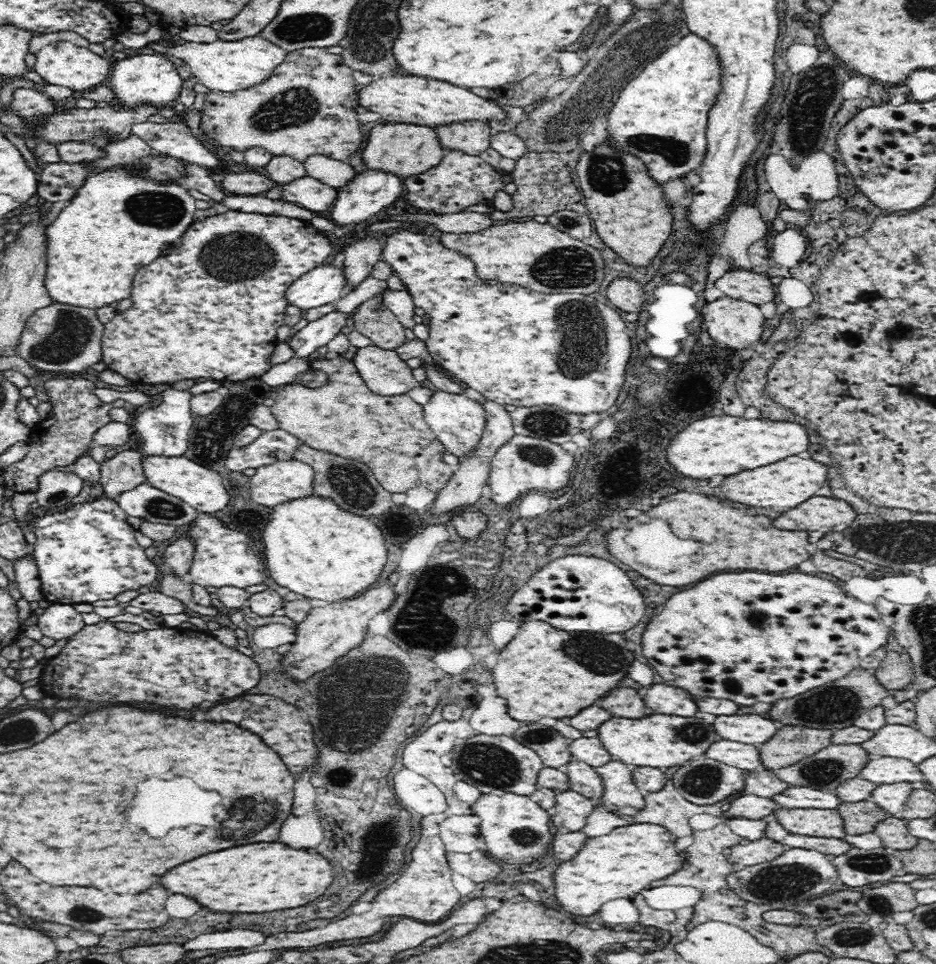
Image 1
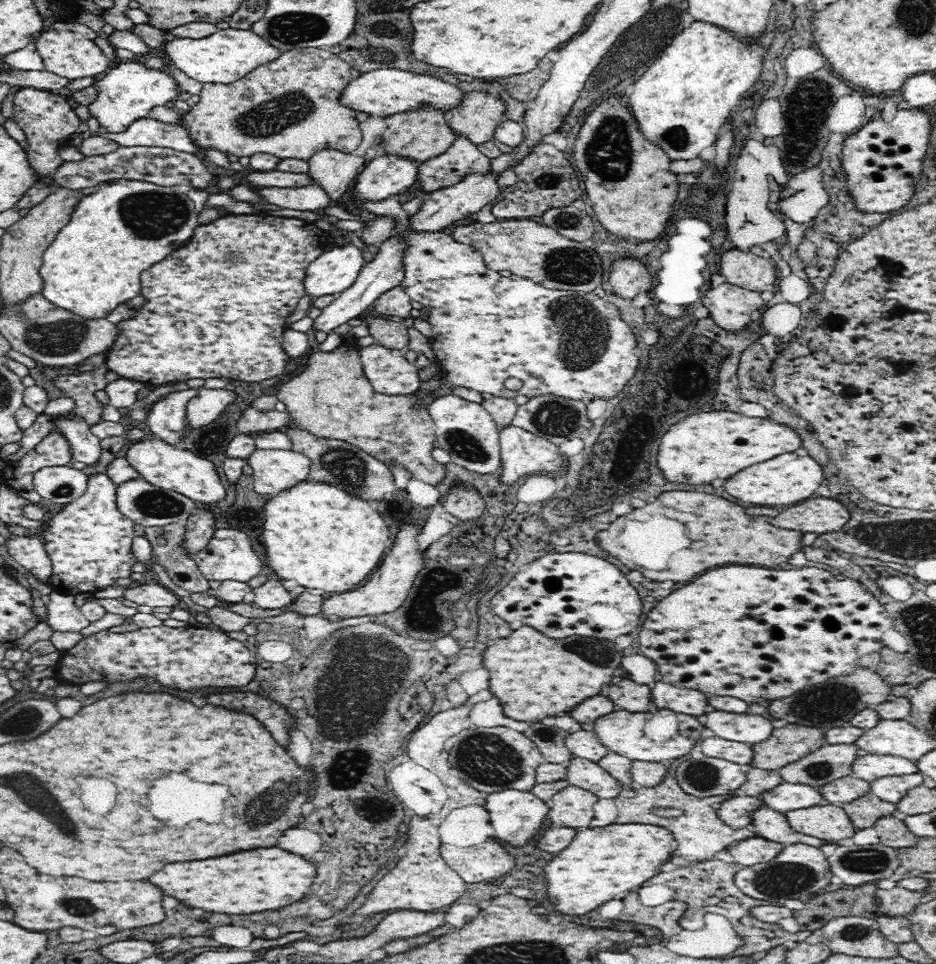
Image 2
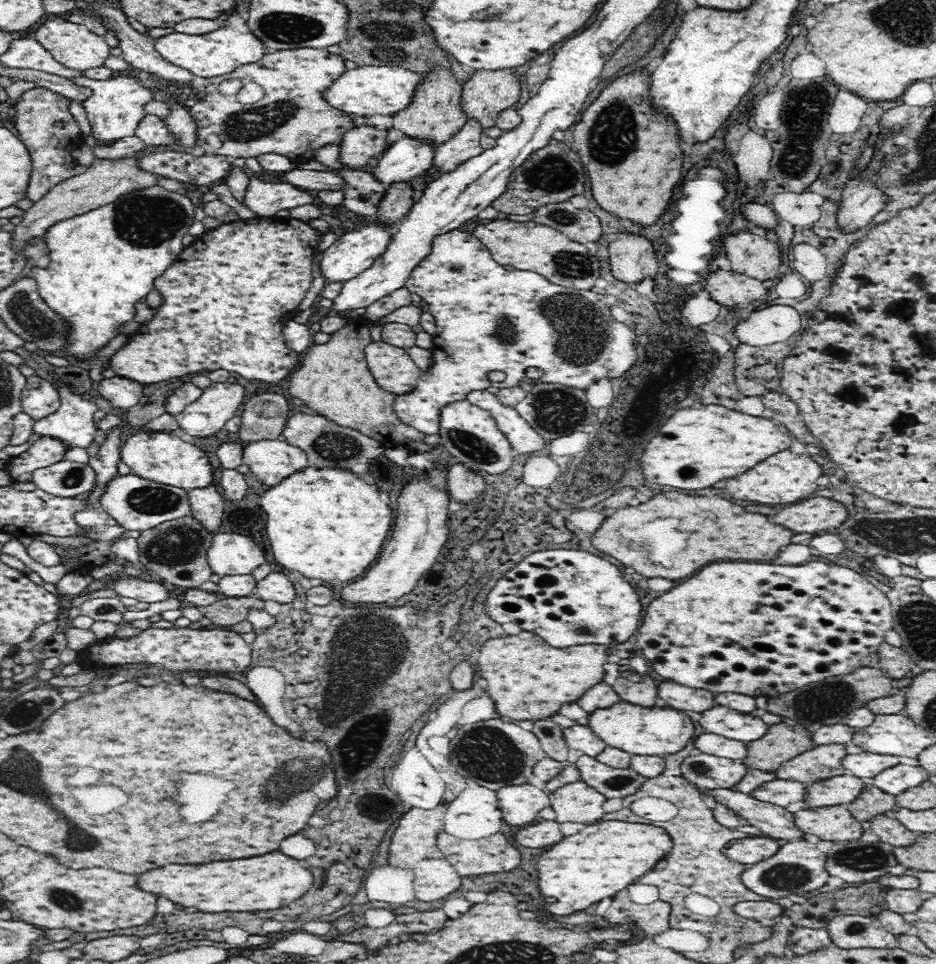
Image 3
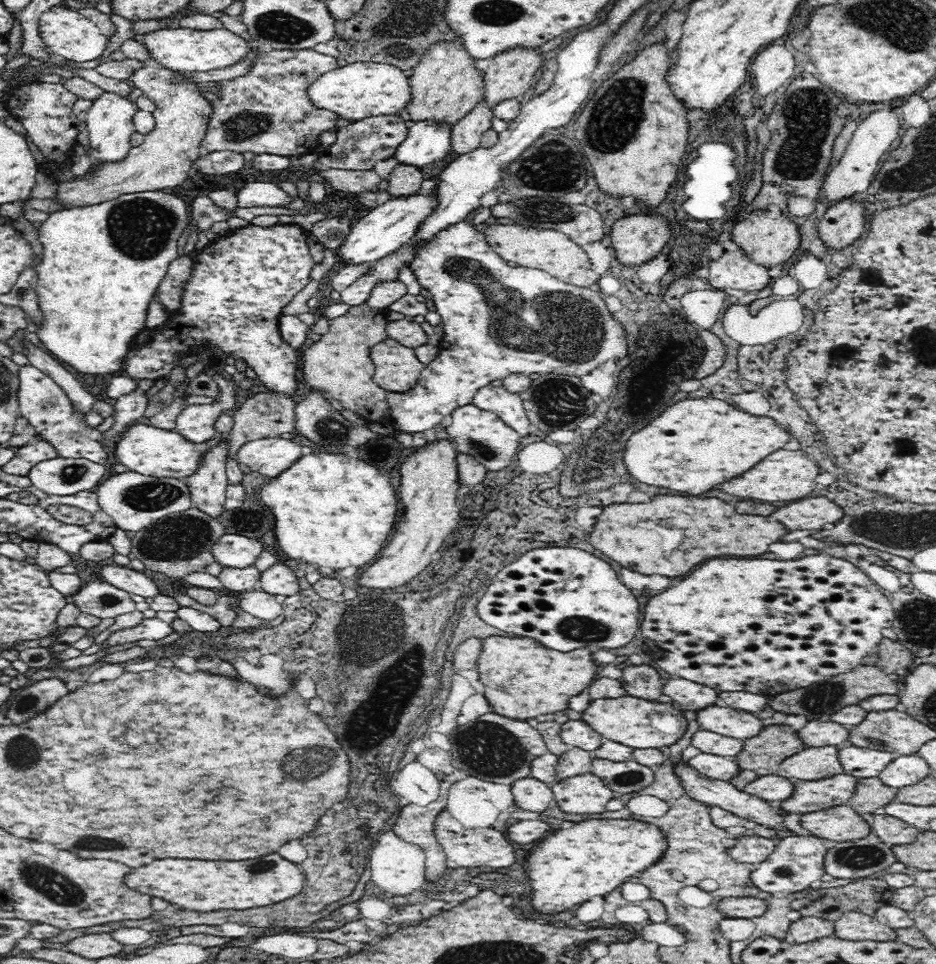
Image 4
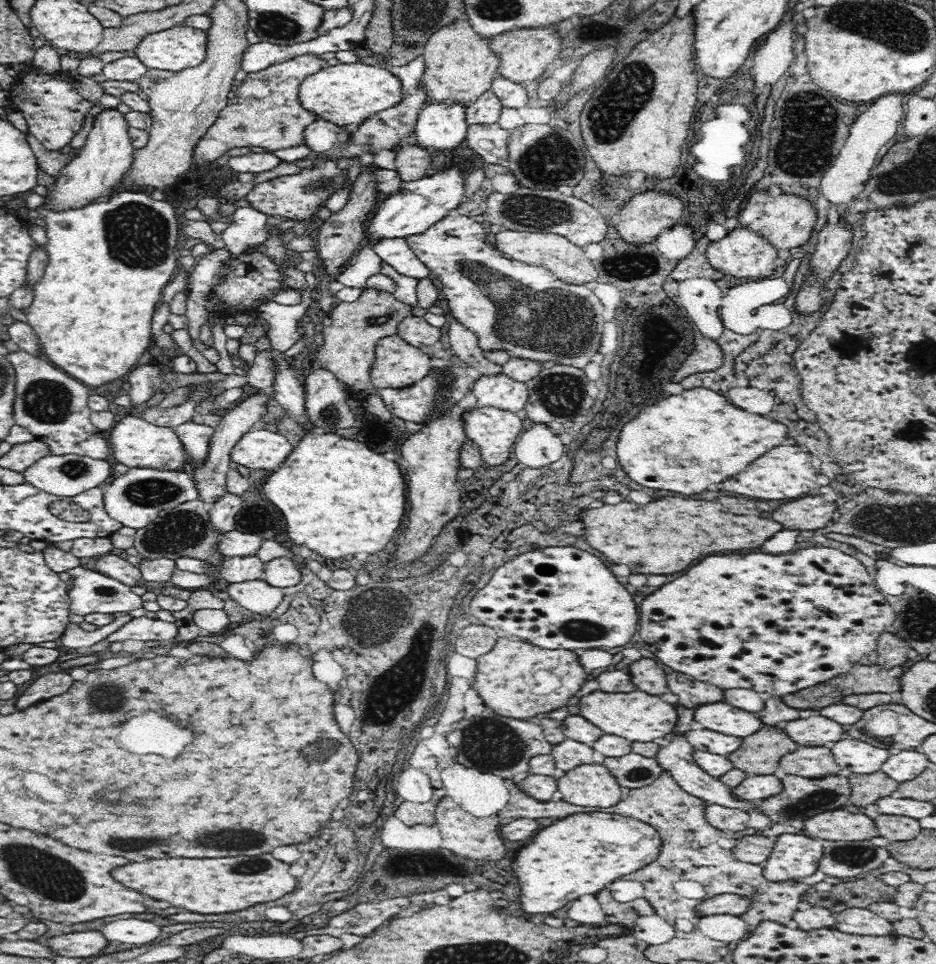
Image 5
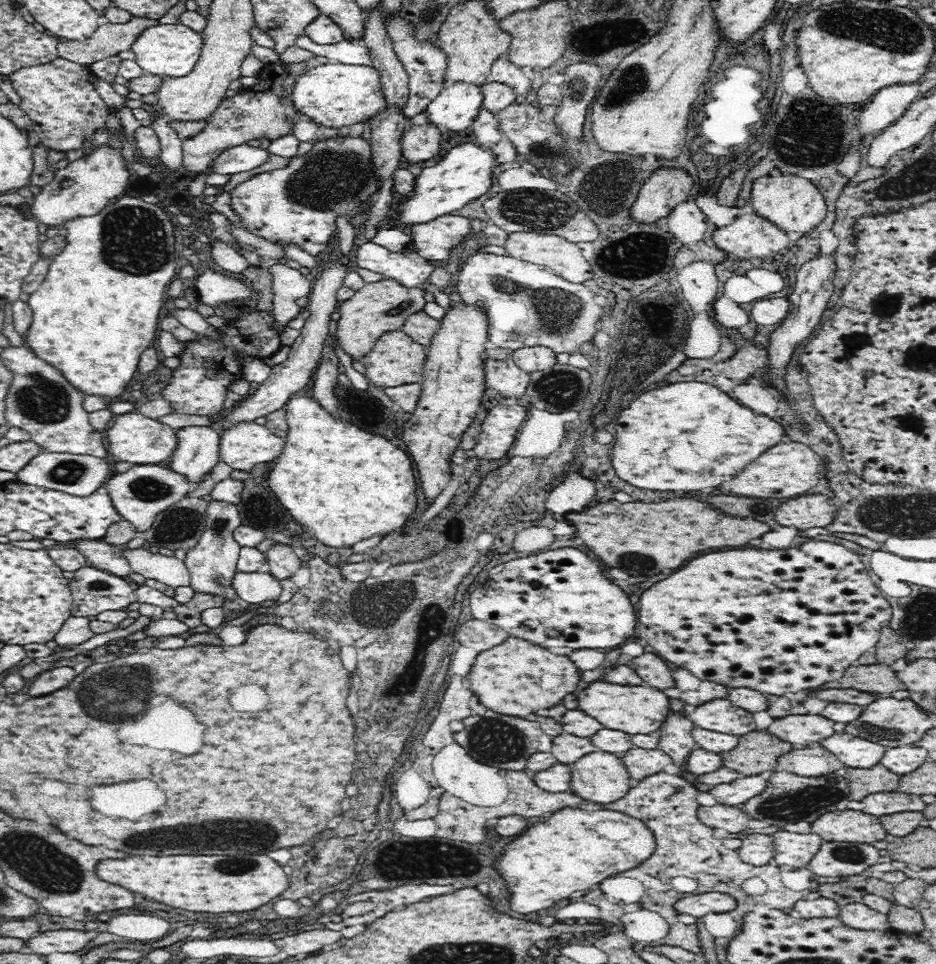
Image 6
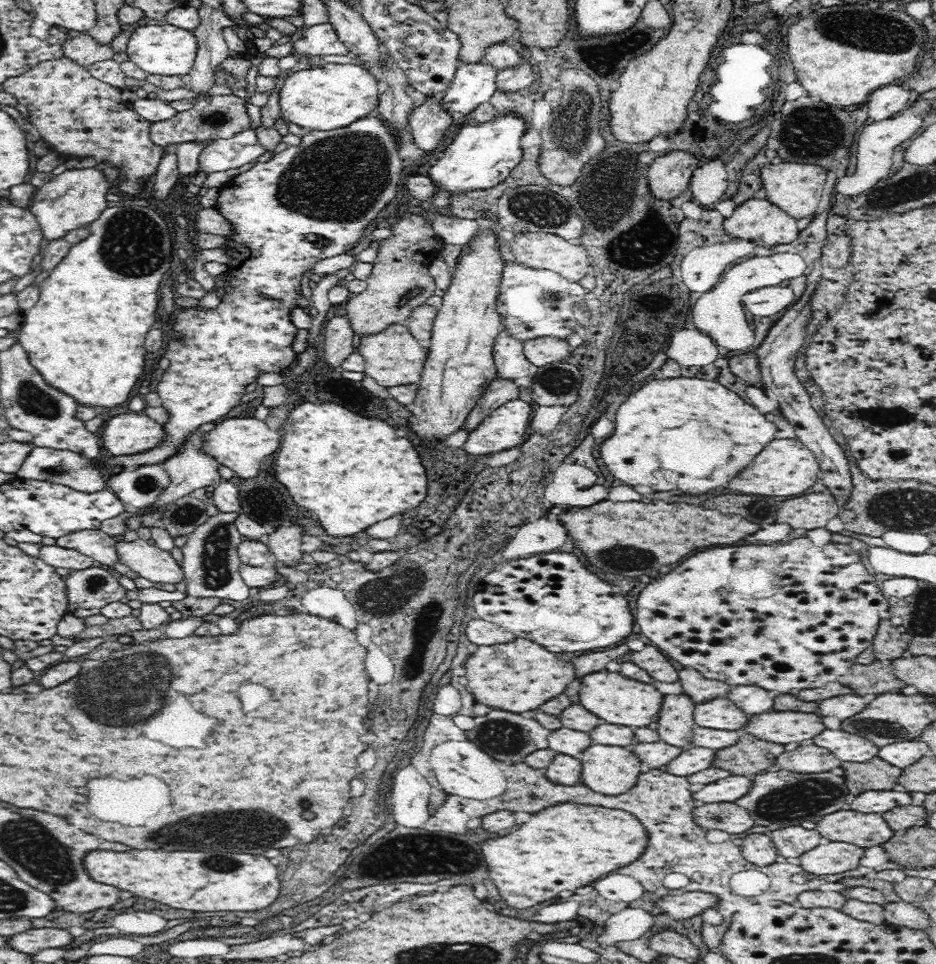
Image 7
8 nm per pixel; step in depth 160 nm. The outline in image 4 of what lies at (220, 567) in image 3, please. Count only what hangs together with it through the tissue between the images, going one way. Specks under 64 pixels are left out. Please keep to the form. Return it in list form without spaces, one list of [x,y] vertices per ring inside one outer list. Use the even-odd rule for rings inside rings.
[[[226,533],[218,538],[211,551],[220,566],[246,568],[254,565],[256,558],[260,556],[262,544],[254,538]]]

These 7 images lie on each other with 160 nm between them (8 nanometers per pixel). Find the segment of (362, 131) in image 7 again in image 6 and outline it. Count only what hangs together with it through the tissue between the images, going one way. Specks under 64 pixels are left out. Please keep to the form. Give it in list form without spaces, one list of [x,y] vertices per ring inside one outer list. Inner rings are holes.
[[[330,138],[314,144],[306,156],[292,156],[284,168],[256,174],[237,184],[230,192],[231,206],[251,234],[282,247],[294,243],[316,257],[330,248],[336,216],[362,215],[381,183],[368,140],[346,138],[338,144]],[[252,312],[252,314],[242,314],[240,320],[232,322],[224,332],[222,332],[222,342],[212,342],[208,338],[200,338],[198,342],[190,342],[184,350],[184,354],[180,353],[180,368],[172,370],[172,378],[166,388],[162,390],[162,398],[166,398],[166,402],[172,402],[176,414],[180,415],[198,415],[211,417],[218,414],[223,408],[226,393],[230,391],[230,384],[234,384],[236,380],[241,378],[241,358],[254,357],[264,359],[272,356],[283,342],[283,327],[272,326],[272,316],[264,314],[264,312]]]

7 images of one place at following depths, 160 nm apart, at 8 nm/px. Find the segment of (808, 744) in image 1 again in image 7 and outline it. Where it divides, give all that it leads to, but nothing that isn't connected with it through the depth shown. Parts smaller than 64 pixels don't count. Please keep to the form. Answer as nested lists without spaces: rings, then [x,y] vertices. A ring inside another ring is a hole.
[[[744,734],[744,736],[741,736],[740,740],[737,741],[737,744],[715,752],[713,766],[730,771],[732,775],[751,777],[766,771],[768,766],[775,764],[777,756],[784,751],[785,748],[782,744],[758,740],[758,738],[752,736],[752,734]]]

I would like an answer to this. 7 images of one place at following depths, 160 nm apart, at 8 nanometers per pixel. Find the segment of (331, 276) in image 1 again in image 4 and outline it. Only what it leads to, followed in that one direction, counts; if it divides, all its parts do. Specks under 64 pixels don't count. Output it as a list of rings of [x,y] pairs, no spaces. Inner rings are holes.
[[[439,190],[430,192],[428,196],[414,196],[410,194],[404,197],[385,197],[379,202],[377,208],[366,212],[367,216],[358,220],[352,226],[352,232],[346,236],[346,240],[337,250],[337,266],[360,265],[363,263],[374,263],[391,252],[406,246],[416,235],[420,227],[427,222],[429,216],[435,214],[441,203]]]

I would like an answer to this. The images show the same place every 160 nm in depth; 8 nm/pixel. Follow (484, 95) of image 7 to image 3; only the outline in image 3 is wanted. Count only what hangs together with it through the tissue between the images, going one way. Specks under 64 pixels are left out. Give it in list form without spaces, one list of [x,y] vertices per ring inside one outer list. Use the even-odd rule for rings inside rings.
[[[404,136],[388,146],[378,158],[377,167],[370,171],[382,184],[408,182],[433,166],[435,148],[427,140]]]

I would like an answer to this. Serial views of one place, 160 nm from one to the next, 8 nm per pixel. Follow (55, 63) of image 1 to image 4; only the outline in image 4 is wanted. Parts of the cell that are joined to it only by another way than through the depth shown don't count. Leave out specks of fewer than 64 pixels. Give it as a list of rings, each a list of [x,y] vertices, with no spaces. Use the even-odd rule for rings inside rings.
[[[54,5],[41,13],[38,20],[38,32],[44,44],[54,53],[72,62],[90,62],[100,58],[107,49],[108,38],[99,28],[76,9],[66,5]]]

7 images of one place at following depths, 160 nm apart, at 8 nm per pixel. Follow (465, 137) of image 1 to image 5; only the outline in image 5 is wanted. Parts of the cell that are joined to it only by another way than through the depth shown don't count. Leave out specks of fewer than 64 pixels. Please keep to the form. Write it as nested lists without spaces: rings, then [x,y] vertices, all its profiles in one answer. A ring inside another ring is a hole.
[[[553,24],[538,27],[517,27],[516,29],[506,29],[498,36],[491,39],[490,47],[499,55],[499,67],[497,74],[512,82],[522,84],[530,80],[536,80],[538,76],[546,72],[548,64],[558,58],[561,40],[556,34]]]

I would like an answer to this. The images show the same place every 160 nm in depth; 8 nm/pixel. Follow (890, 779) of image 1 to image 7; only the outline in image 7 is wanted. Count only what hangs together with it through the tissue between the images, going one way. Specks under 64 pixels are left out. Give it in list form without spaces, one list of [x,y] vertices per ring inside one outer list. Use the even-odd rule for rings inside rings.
[[[827,729],[814,738],[814,744],[830,750],[841,761],[864,762],[879,754],[879,748],[866,738],[843,729]]]

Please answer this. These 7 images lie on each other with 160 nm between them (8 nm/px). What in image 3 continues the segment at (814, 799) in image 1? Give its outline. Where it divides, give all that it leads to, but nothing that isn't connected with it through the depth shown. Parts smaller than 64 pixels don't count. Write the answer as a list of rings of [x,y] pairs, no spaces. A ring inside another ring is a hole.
[[[776,778],[770,782],[764,782],[750,794],[758,800],[787,808],[794,802],[805,800],[805,788],[806,786],[802,783]]]

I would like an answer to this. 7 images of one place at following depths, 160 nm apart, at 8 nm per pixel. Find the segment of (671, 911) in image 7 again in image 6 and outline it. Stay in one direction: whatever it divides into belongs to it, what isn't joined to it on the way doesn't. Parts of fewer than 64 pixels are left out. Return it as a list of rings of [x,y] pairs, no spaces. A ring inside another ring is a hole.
[[[723,892],[686,894],[674,904],[674,909],[679,914],[689,914],[696,918],[706,916],[710,912],[715,912],[716,914],[720,914],[720,912],[729,913],[734,908],[736,908],[736,899],[732,895]]]

